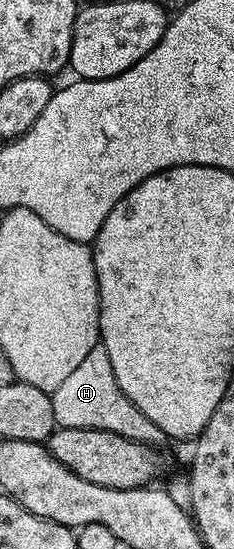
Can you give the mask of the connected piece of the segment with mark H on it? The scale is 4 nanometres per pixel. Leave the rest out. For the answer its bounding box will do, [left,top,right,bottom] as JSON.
[50,342,165,446]

